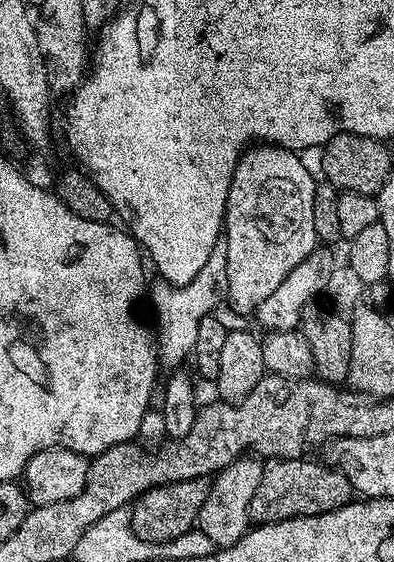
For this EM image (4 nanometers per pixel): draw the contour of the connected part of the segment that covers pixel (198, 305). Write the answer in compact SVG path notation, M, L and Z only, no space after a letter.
M219 240L212 248L207 261L199 274L191 280L191 284L173 287L169 283L157 280L150 285L149 297L157 316L157 330L155 328L155 345L158 351L158 363L168 372L176 371L181 361L190 357L194 348L196 333L199 330L199 320L212 313L220 298L227 292L226 288L226 244Z

